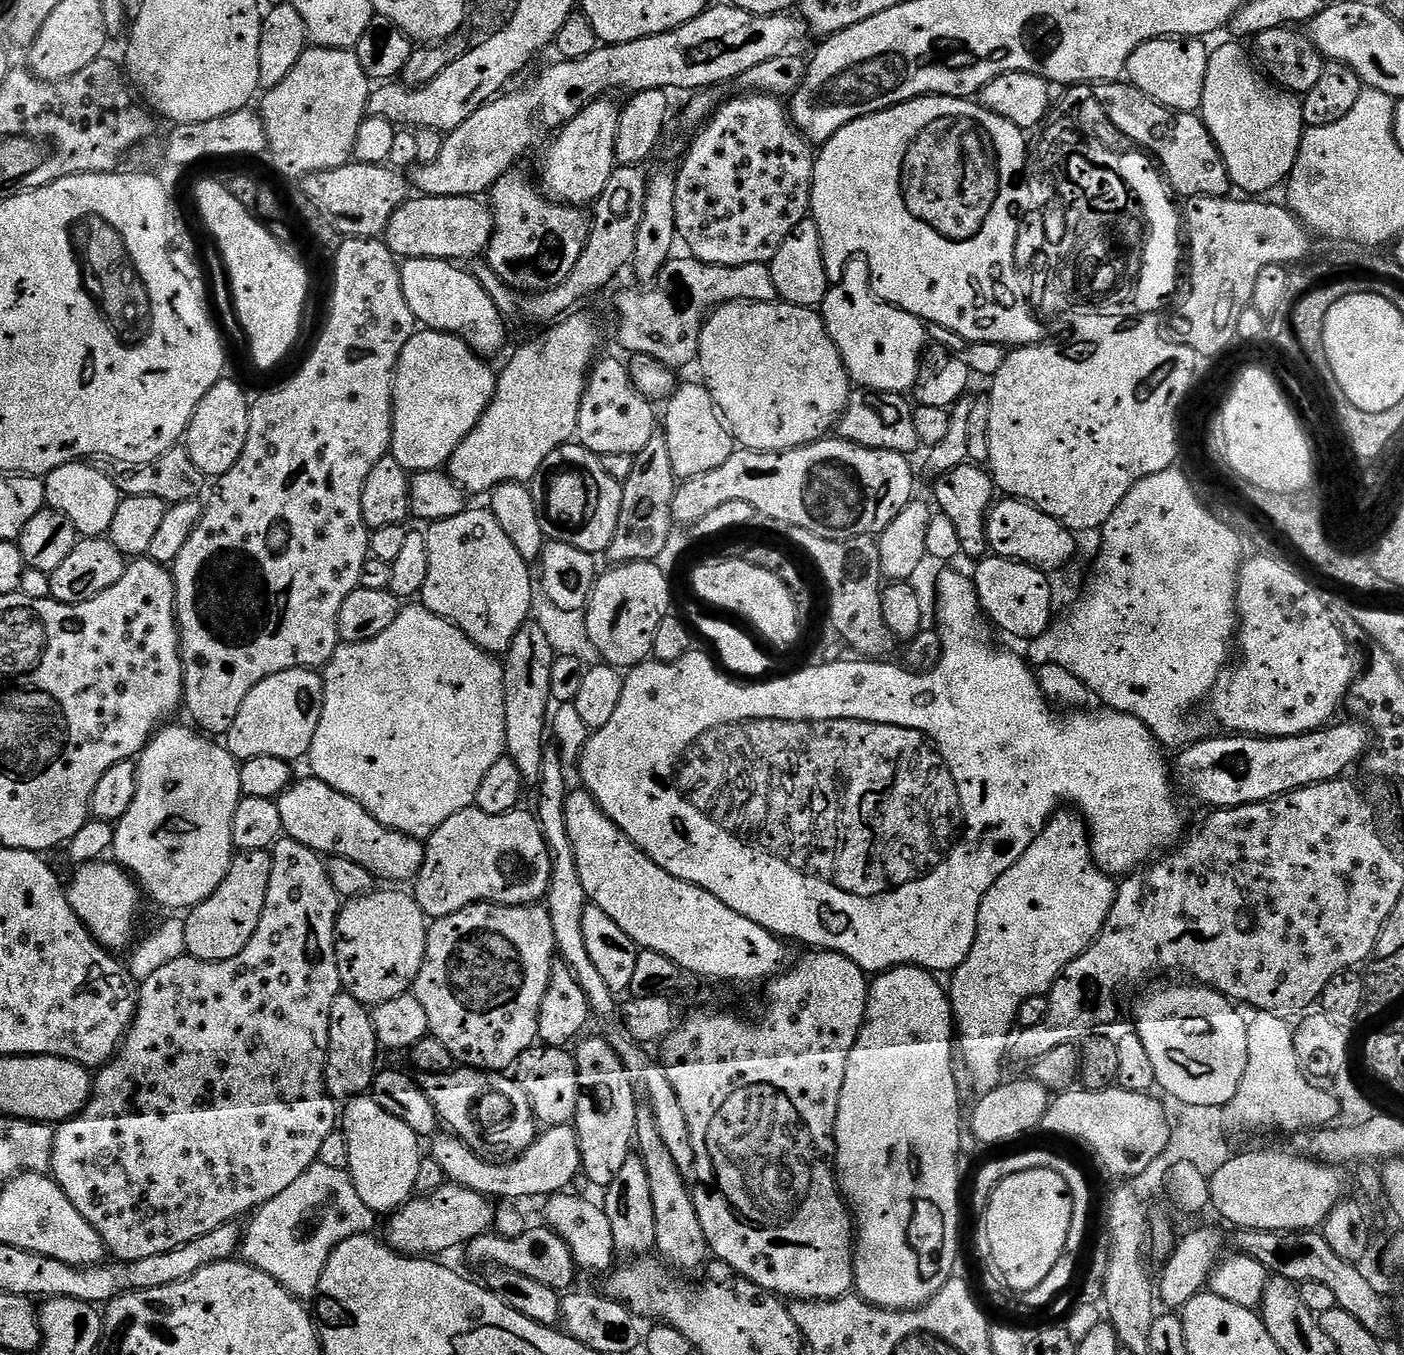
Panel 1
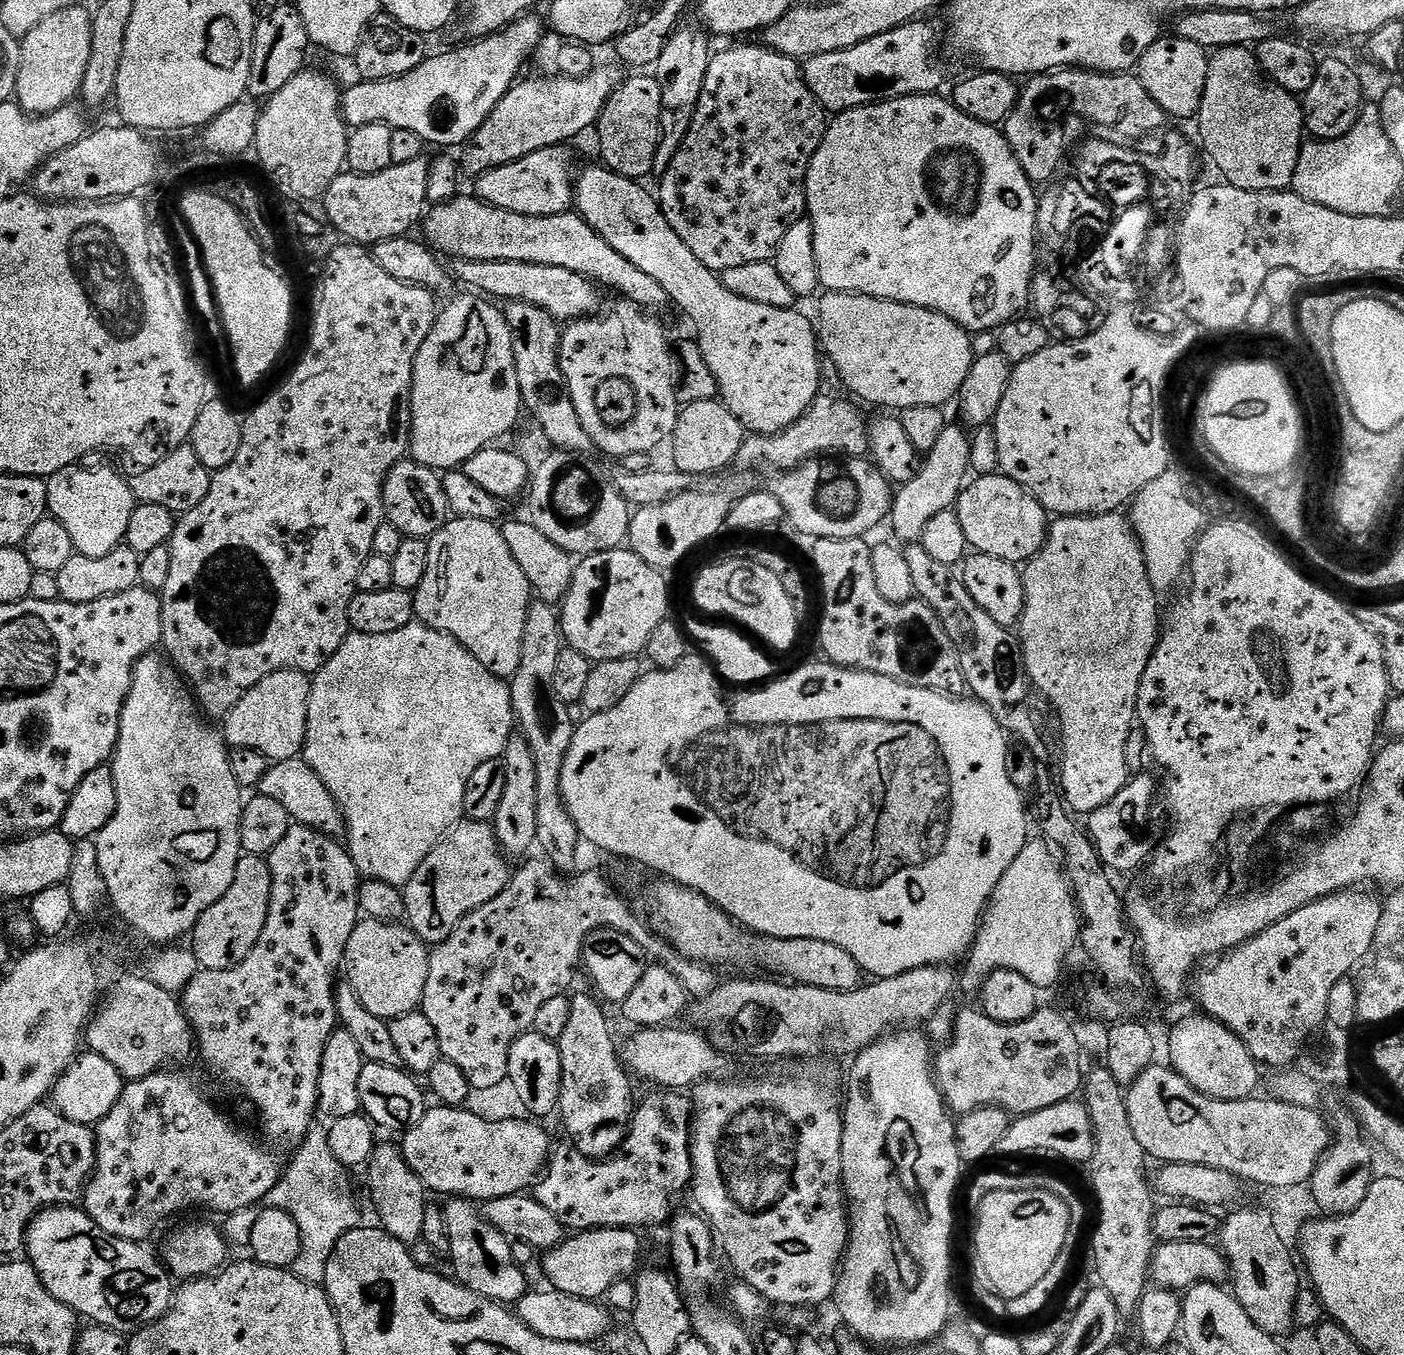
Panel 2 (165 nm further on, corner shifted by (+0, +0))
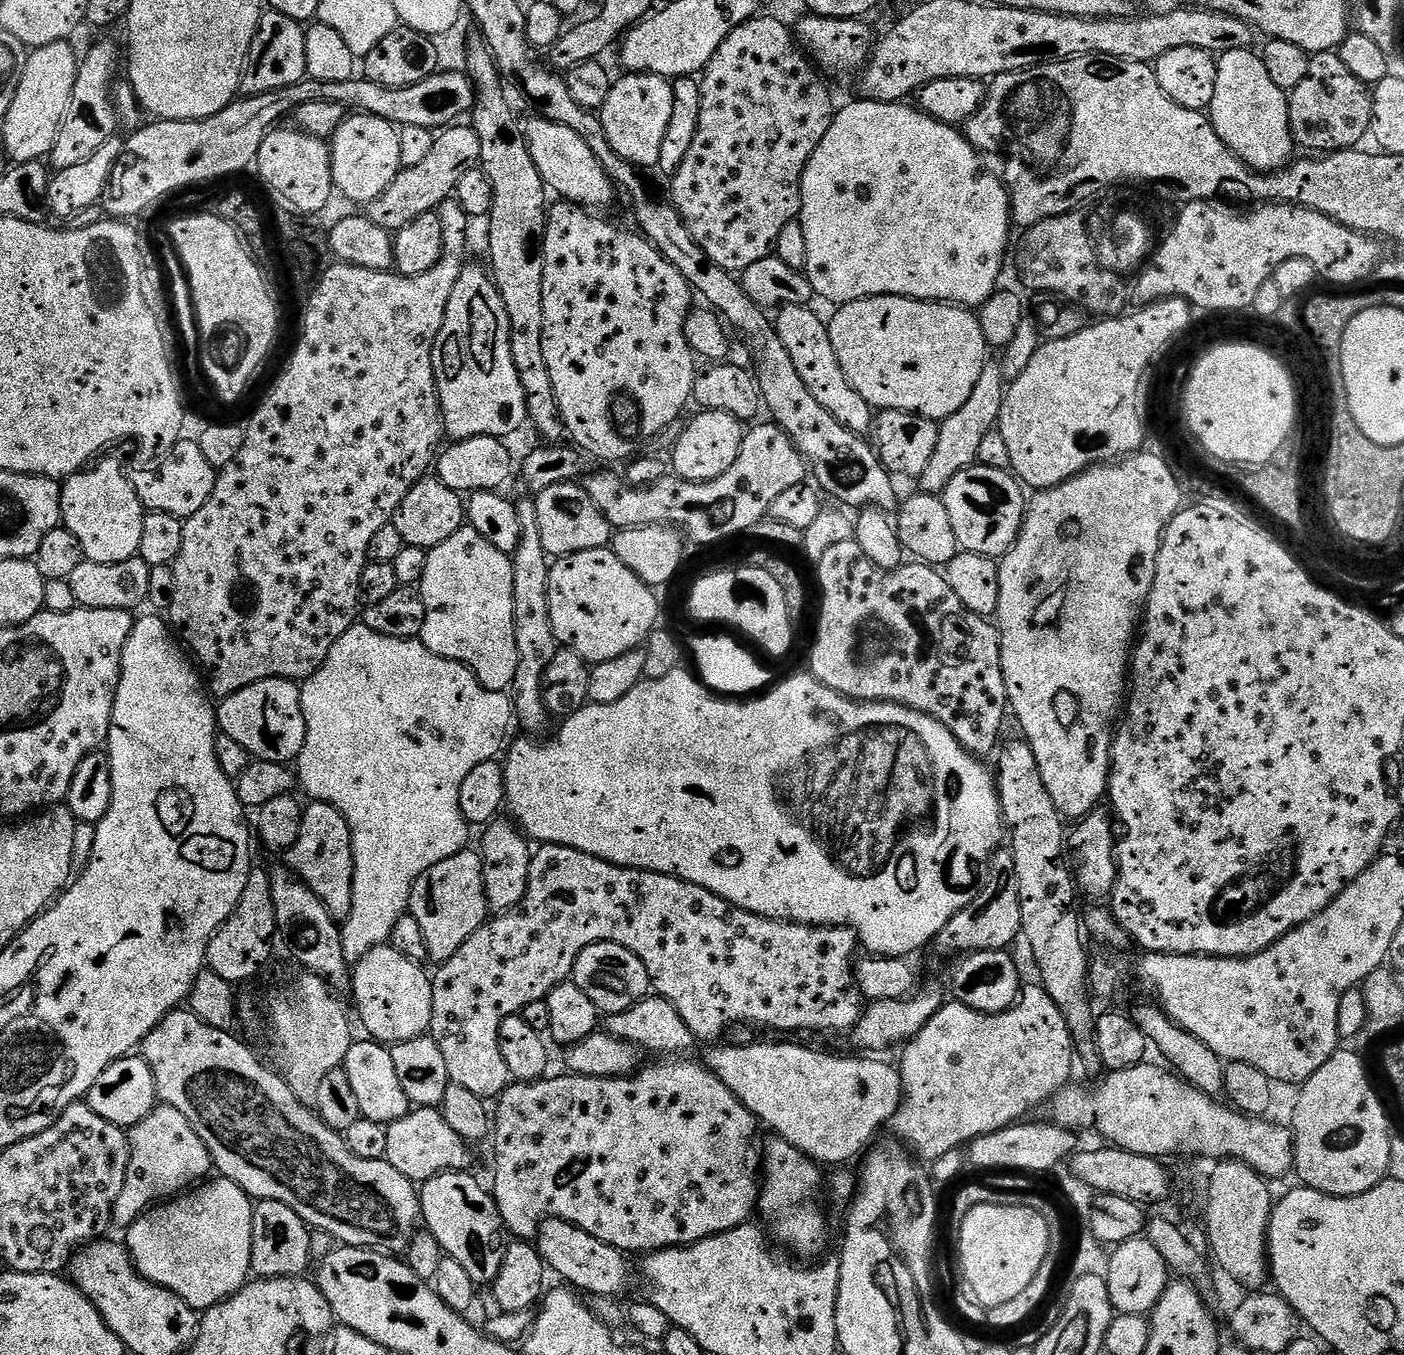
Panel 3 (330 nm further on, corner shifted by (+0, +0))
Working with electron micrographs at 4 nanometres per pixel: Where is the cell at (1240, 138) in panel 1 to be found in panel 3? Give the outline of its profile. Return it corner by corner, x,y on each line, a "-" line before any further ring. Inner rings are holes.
1246,48
1219,53
1216,61
1218,82
1214,82
1210,119
1218,138
1222,138
1225,146
1241,162
1267,174
1285,167
1293,159
1294,141
1288,117
1289,93
1274,86
1263,59
1254,53

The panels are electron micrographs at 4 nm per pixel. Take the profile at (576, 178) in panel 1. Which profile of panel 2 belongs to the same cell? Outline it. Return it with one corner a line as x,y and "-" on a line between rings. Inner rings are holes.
571,147
543,148
518,162
491,168
475,181
475,195
490,206
527,216
561,216
574,204
574,171

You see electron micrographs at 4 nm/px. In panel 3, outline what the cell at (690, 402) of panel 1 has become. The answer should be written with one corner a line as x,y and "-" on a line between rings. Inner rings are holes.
700,410
692,421
684,424
682,434
670,449
670,468
675,475
684,480
693,480
696,484
710,482
719,478
734,466
738,459
738,450
742,450
742,438
746,428
737,416
731,416
725,412
709,412

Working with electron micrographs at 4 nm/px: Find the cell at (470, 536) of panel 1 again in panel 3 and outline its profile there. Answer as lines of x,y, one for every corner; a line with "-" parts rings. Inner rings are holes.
459,528
446,542
428,552
426,574
422,574
418,591
426,606
426,622
419,639
434,654
465,664
486,686
486,690
508,692
518,671
518,642
514,642
514,570
509,553
490,546
478,530

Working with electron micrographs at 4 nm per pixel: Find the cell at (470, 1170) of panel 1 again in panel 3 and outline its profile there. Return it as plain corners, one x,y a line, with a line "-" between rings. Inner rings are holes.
413,1107
407,1116
398,1118
386,1129
385,1154
388,1164
410,1181
423,1182
434,1178
439,1172
462,1172
473,1167
469,1141
446,1126
439,1107

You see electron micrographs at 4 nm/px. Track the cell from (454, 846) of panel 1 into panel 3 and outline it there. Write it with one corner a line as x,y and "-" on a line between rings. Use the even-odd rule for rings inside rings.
465,850
454,854
454,858
446,858
442,862
438,862
438,866
430,866
430,870
426,870
426,874
422,874
422,878
418,878
418,882
414,882
414,890
408,903
410,915
418,918
418,927
422,929
422,934
426,934
428,960
431,963
434,962
433,965
439,966
445,964
450,958
454,958
454,954
458,954
462,942
466,942
466,938
470,938
470,934
474,934
474,930
478,930
483,926
485,920
489,919
490,909
482,874
483,861
479,851

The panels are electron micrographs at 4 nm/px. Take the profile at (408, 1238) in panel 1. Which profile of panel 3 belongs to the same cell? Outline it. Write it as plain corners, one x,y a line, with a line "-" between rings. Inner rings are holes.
545,1220
540,1225
538,1235
534,1243
540,1250
540,1257
549,1269
552,1268
561,1276
565,1285
571,1286
577,1293
589,1292
592,1296
616,1296
628,1288
628,1260
625,1253
618,1251
614,1246
594,1238
594,1234
586,1234
578,1226
574,1226
565,1220

